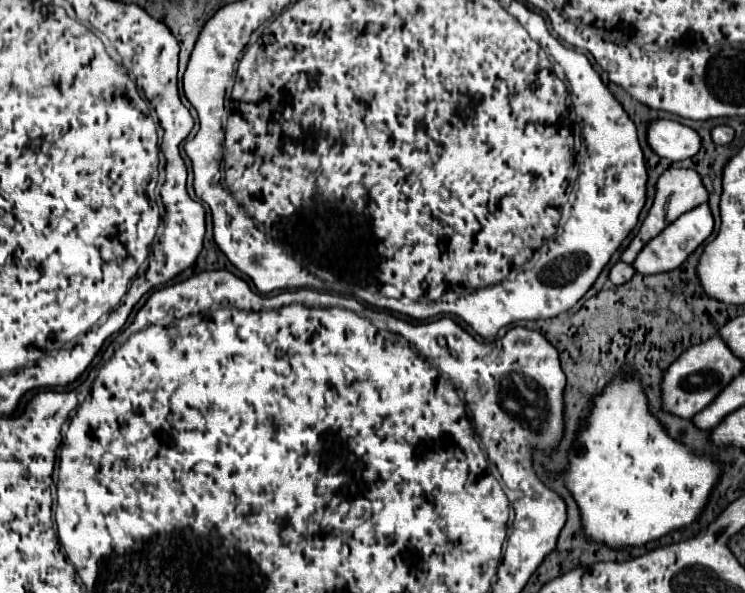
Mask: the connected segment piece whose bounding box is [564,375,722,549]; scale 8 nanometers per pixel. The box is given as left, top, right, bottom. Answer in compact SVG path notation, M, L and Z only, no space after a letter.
M618 375L602 395L594 397L586 429L578 433L576 447L570 453L570 467L564 481L580 507L584 535L606 543L612 549L622 549L626 545L644 545L674 529L690 525L706 505L720 473L722 467L718 463L694 455L686 445L676 443L664 431L660 421L650 415L642 381L638 377L624 379Z

